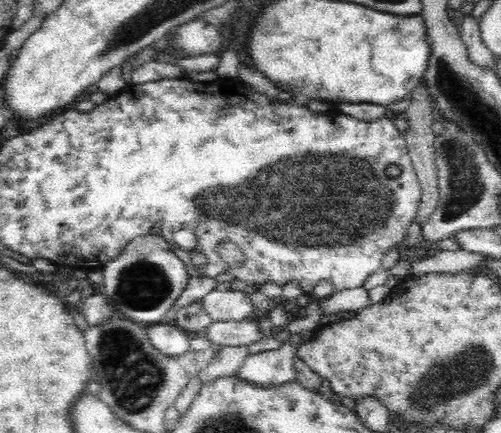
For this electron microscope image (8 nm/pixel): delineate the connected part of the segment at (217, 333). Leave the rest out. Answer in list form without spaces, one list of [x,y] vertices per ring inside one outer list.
[[[252,318],[244,321],[213,321],[204,331],[207,339],[218,346],[249,346],[265,339],[258,321]]]

